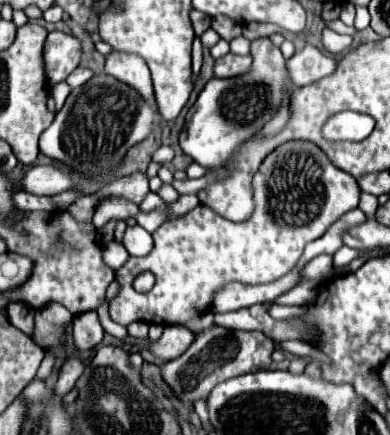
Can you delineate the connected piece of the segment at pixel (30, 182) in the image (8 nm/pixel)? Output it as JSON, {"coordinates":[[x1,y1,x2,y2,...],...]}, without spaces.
{"coordinates":[[35,165,31,167,25,177,21,179,21,185,19,189,31,193,31,195,57,195,57,193,63,193,71,187,71,175,65,173,65,171,59,171,55,165]]}

